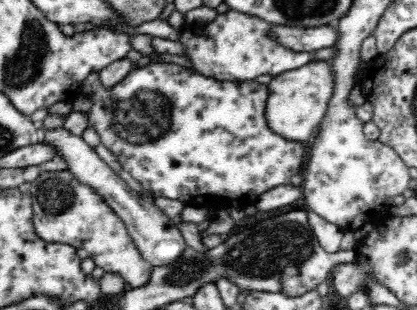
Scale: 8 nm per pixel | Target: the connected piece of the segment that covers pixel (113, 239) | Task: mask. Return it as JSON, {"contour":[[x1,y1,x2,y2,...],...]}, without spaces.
{"contour":[[67,171,41,172,37,179,31,182,30,189,32,209,34,212,32,221,34,230,38,236,47,243,65,243,67,245,83,248,91,255,96,267,102,267,106,272,118,273,126,281,130,288,143,287,151,277,153,264,143,259,137,249,133,238,127,233,125,223,115,214,115,211,106,203,103,196,93,190,93,186,81,183,75,174]]}

